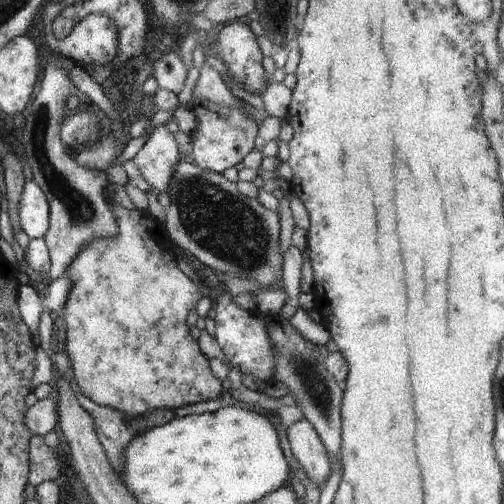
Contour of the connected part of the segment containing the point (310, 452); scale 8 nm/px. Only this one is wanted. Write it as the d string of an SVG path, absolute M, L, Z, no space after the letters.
M303 419L290 425L286 434L300 468L316 486L322 488L324 480L330 474L330 464L328 464L326 448L320 442L316 430Z

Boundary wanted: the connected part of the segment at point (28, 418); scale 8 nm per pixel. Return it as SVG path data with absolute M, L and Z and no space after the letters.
M52 394L48 398L38 400L34 406L27 408L24 414L24 426L30 430L32 436L42 436L50 433L58 424L58 410Z

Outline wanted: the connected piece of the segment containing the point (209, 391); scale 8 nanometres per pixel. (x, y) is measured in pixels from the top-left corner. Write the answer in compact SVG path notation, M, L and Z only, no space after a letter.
M110 201L110 208L114 212L114 220L120 228L118 236L114 238L96 238L92 240L88 246L80 248L80 254L76 256L76 260L72 260L70 268L66 270L66 277L72 280L72 288L68 292L68 298L66 298L66 306L64 306L64 326L66 326L67 338L66 351L70 358L69 364L72 364L72 374L74 374L74 384L82 395L86 398L90 398L95 404L99 406L106 406L112 408L112 410L118 410L126 416L126 420L131 418L144 418L148 412L154 412L154 410L166 410L174 415L174 412L179 408L186 406L219 400L221 396L224 396L225 391L222 387L222 381L214 376L210 360L198 348L198 342L190 338L190 332L188 332L188 326L186 326L186 318L190 310L197 307L198 302L201 300L201 294L194 282L180 271L177 266L176 253L172 250L170 244L166 244L164 248L157 246L155 242L151 240L150 232L164 232L160 228L165 228L162 224L158 224L158 221L147 211L140 210L128 210L116 202Z

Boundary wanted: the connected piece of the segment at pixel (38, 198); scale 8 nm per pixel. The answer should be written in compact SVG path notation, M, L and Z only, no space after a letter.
M32 181L25 182L20 196L20 224L30 239L43 238L50 228L50 204L46 194Z

